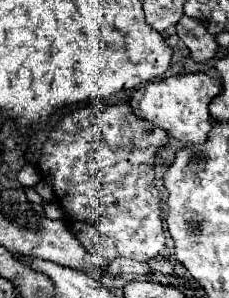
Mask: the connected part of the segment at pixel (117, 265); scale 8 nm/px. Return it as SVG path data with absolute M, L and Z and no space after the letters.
M115 259L107 263L107 271L109 275L117 277L117 275L131 275L131 277L141 277L145 273L149 273L149 265L147 263L137 263L131 259Z

